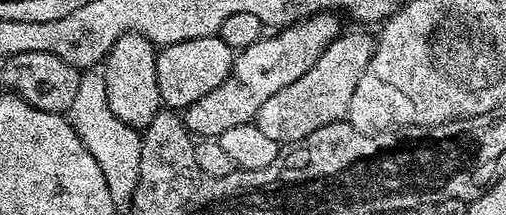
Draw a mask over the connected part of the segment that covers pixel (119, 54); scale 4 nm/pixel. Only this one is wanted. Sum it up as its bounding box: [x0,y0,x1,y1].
[101,34,161,128]

